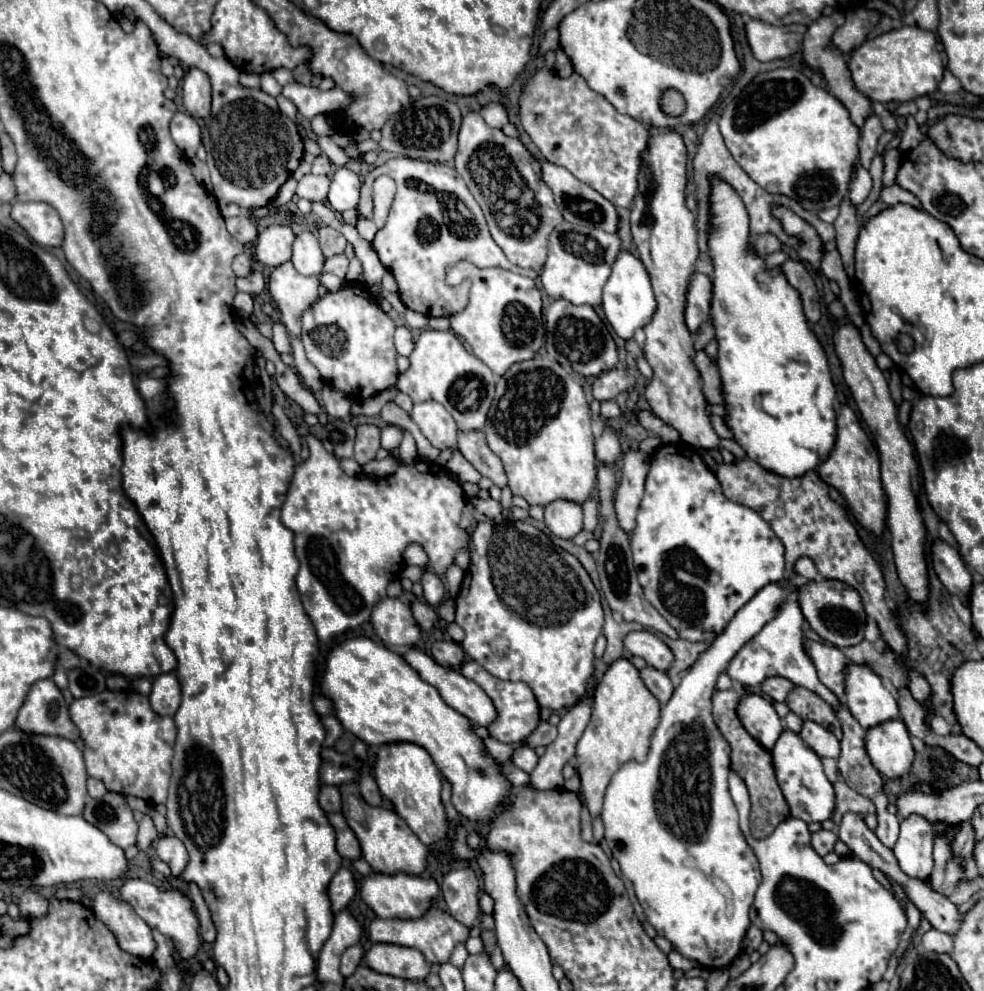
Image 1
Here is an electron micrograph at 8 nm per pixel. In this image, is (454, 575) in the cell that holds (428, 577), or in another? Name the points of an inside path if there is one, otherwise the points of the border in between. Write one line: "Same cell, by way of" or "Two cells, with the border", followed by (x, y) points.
Two cells, with the border (443, 576), (443, 579), (447, 584), (447, 596)

